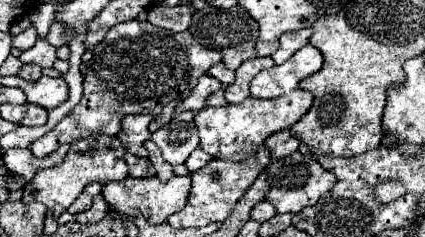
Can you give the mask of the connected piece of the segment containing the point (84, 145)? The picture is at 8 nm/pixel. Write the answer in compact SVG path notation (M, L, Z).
M89 136L83 138L79 142L75 142L67 154L67 158L63 160L63 164L47 168L43 172L37 172L33 176L33 180L29 180L23 188L23 204L31 204L31 202L41 202L45 204L55 218L59 218L83 192L83 188L91 182L119 182L125 180L129 174L129 168L123 160L123 152L125 148L121 146L117 136Z

